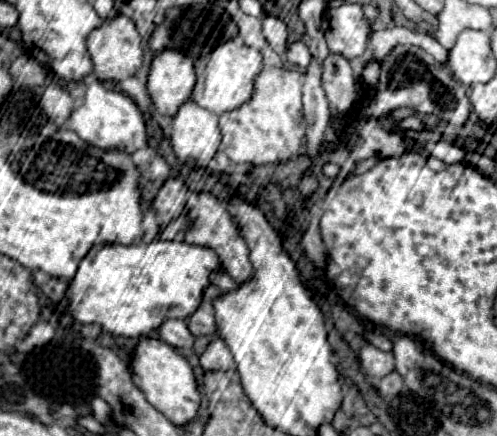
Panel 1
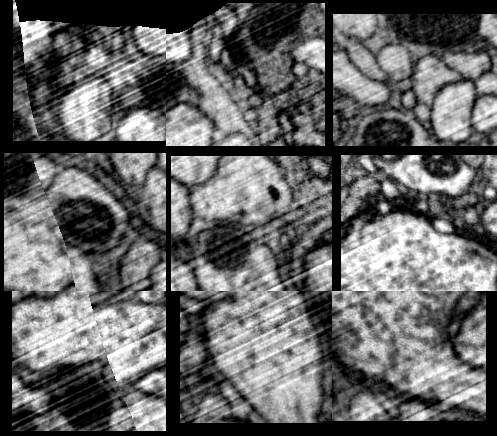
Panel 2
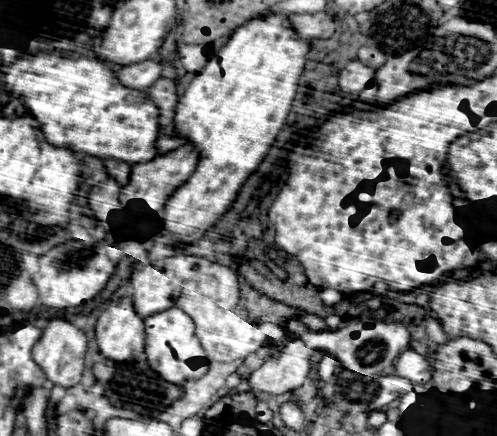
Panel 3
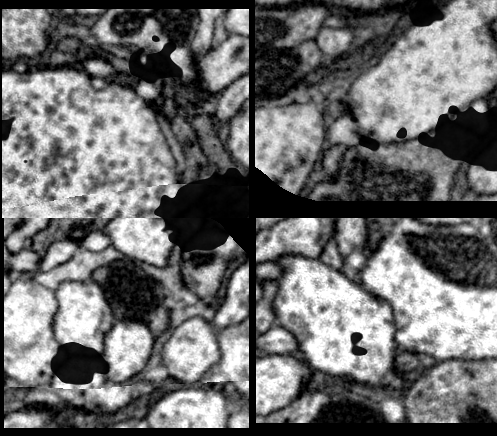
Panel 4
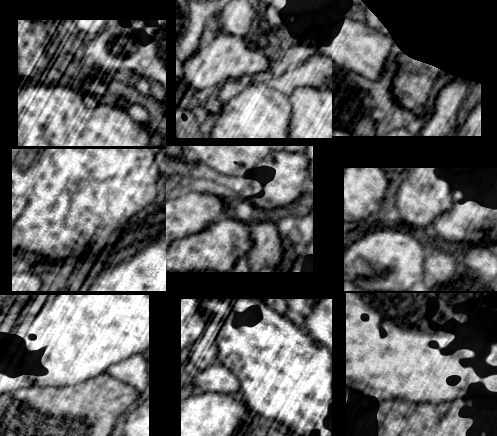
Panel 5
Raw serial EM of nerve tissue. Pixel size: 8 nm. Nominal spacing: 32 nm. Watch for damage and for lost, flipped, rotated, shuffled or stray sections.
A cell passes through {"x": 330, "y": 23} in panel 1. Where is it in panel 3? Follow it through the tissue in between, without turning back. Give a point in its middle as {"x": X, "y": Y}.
{"x": 293, "y": 417}

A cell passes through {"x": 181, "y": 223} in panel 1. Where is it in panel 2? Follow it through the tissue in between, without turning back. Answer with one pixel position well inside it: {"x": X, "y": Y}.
{"x": 153, "y": 292}

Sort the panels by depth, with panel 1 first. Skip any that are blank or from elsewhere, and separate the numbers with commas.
1, 4, 5, 3, 2

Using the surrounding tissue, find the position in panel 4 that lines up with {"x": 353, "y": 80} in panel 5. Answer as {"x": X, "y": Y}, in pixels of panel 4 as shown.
{"x": 146, "y": 271}

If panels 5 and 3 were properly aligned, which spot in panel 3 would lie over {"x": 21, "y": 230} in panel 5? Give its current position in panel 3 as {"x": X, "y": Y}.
{"x": 378, "y": 130}

